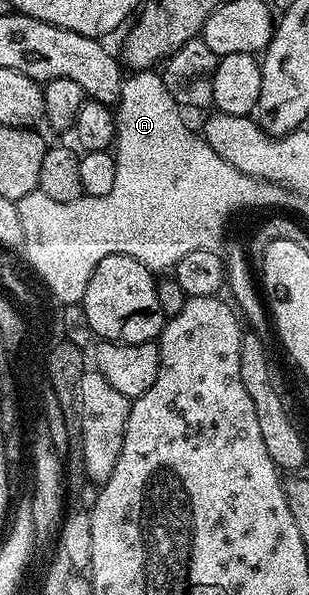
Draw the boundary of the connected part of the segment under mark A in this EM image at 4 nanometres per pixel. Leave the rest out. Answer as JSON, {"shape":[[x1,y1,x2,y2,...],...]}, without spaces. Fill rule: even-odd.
{"shape":[[136,70,128,75,123,77,120,98,114,108,116,169,110,194,83,195,79,200,62,205,37,190,26,194,26,198,17,203,24,235,22,252,28,255,33,270,44,279,40,280,51,299,61,305,80,304,83,301,90,274,102,258,122,254,142,262,142,266,154,274,160,274,163,268,175,269,176,263,186,258,190,250,215,249,231,212,239,208,276,208,290,197,289,189,242,174,242,170,234,170,230,162,222,162,222,158,218,158,218,154,214,154,214,150,210,150,210,146,197,133,195,136,184,125,180,117,181,105,176,103,170,90,166,90,159,71]]}

